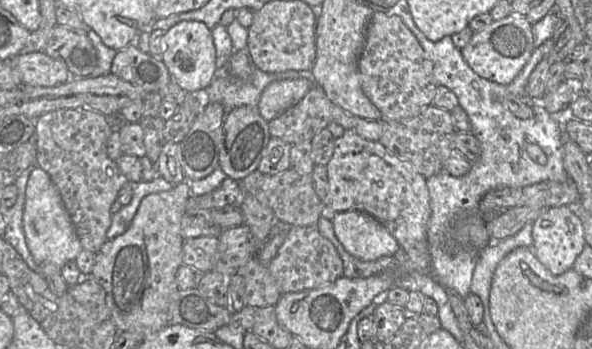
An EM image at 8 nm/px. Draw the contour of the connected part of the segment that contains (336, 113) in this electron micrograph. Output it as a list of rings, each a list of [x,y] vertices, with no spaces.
[[[315,85],[296,105],[270,120],[268,128],[272,137],[279,138],[293,145],[305,140],[311,140],[316,133],[326,129],[330,123],[337,123],[344,130],[352,130],[362,138],[370,141],[379,140],[383,124],[381,120],[369,120],[346,113],[342,108],[330,101],[320,86]]]

